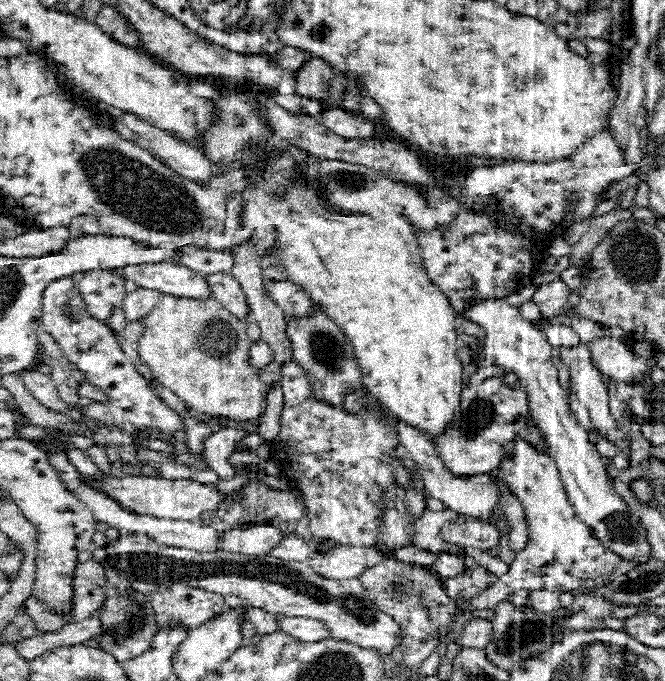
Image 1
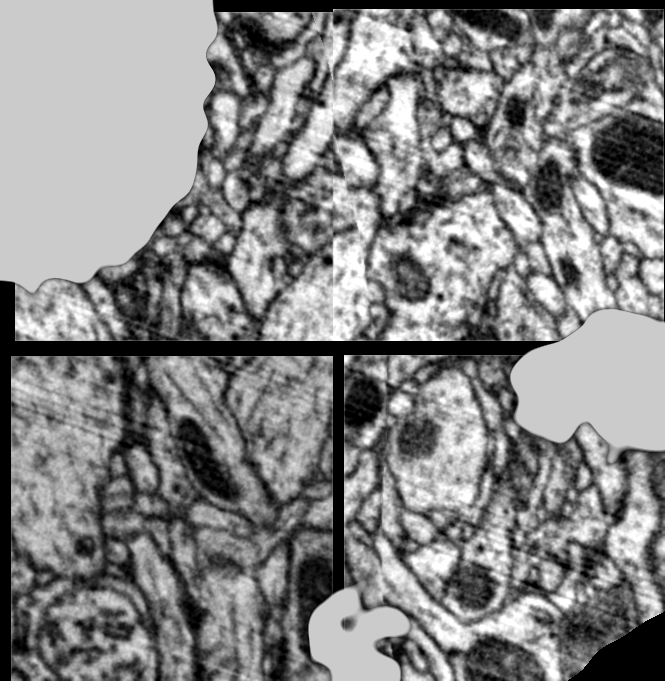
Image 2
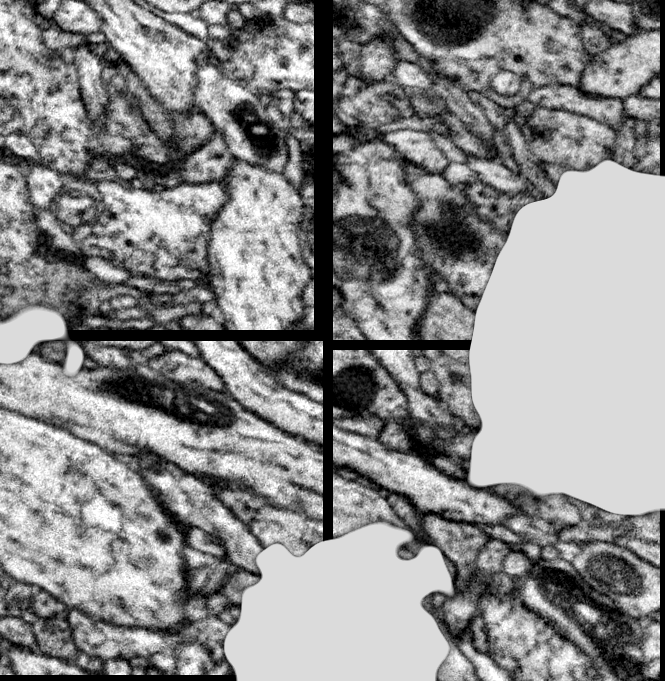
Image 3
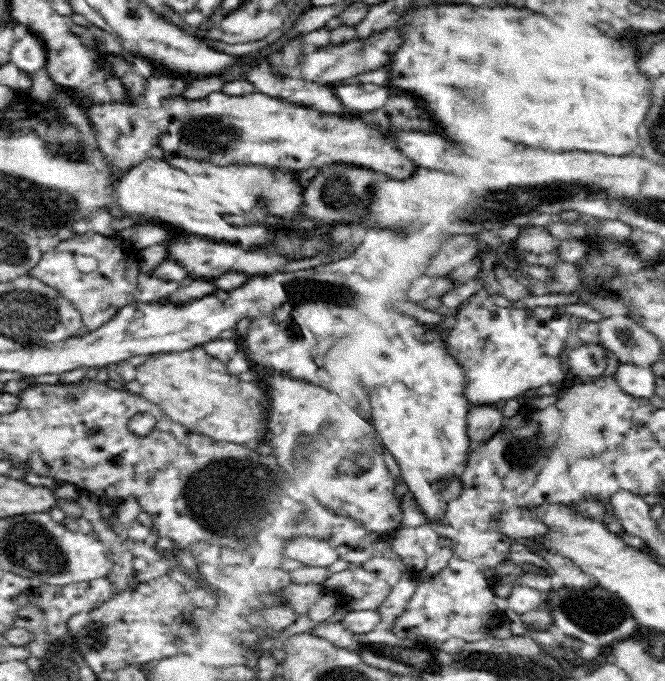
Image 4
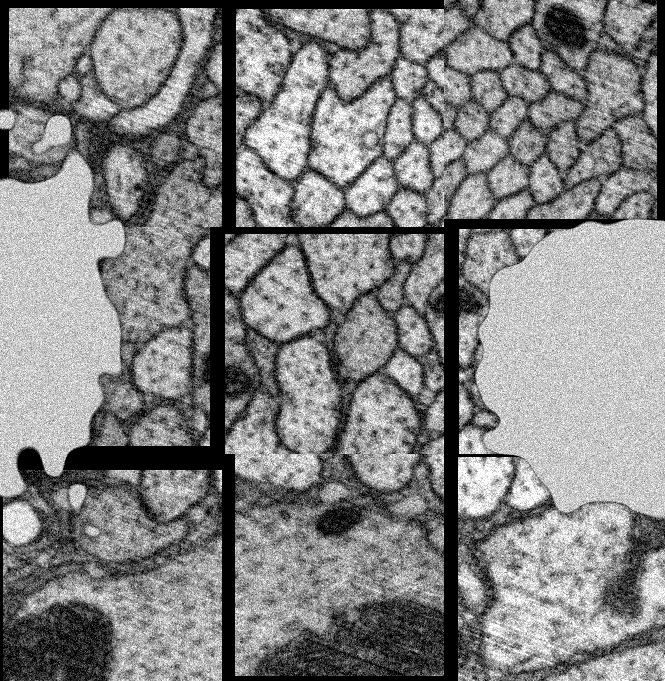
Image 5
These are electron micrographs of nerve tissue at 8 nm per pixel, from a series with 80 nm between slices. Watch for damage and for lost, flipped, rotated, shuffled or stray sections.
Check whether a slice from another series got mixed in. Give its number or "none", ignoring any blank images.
5

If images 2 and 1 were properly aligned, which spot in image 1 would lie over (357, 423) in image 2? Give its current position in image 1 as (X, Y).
(301, 319)

